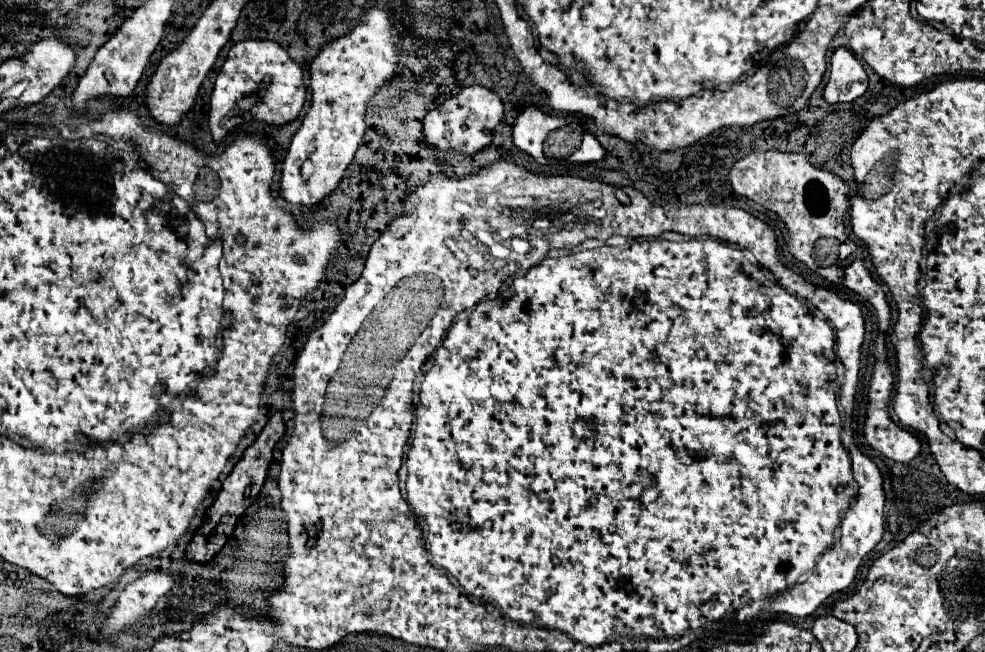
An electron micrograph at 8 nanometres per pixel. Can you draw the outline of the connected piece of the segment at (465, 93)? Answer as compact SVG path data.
M468 86L458 96L448 98L442 106L428 112L424 118L424 140L438 150L458 150L474 154L492 142L494 128L504 118L504 102L500 96L484 86Z

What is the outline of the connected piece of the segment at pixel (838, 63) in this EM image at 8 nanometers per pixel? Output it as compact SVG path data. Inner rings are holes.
M840 46L832 52L830 58L830 78L824 86L824 100L828 104L836 102L852 102L868 90L868 76L854 58L854 54Z

